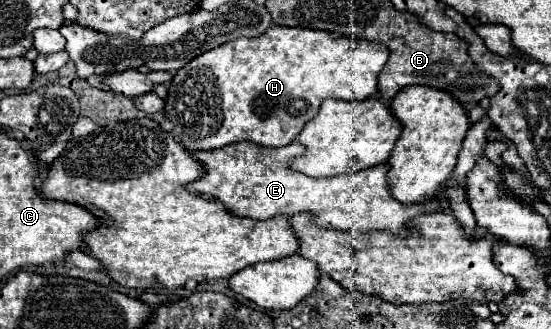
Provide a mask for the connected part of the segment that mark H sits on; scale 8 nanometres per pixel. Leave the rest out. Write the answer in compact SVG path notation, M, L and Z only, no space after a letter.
M273 25L263 35L235 39L201 53L179 69L171 79L163 115L187 151L211 151L237 141L253 141L263 147L283 147L295 141L297 133L313 119L323 99L363 101L377 89L377 73L385 65L389 49L379 41L353 39L317 29L293 29Z

